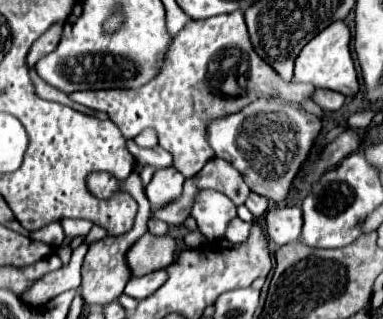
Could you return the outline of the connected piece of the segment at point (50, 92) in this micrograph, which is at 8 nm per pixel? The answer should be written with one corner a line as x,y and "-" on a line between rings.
31,69
31,77
33,77
33,83
35,83
35,91
37,91
37,95
41,95
41,99
47,99
47,101
67,105
84,114
99,117
101,120
109,119
106,113
97,112
81,104
75,103
63,91
59,91
59,89
55,89
55,87
47,85
47,83
45,83
45,81
43,81
43,79
41,79
33,69

